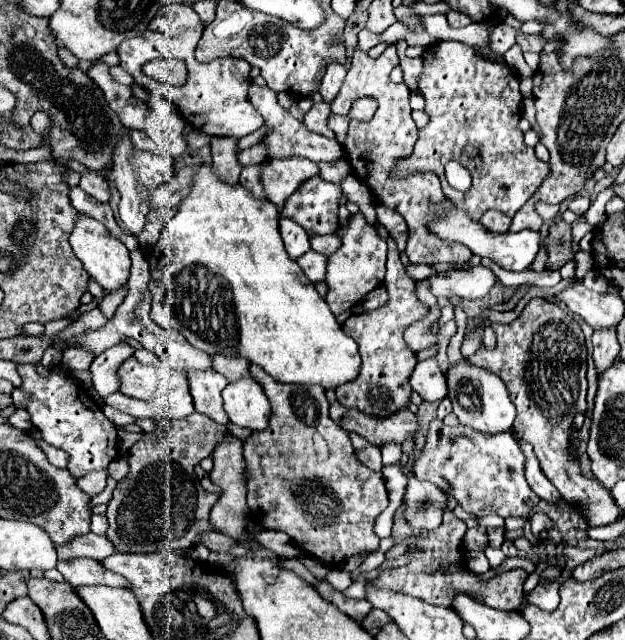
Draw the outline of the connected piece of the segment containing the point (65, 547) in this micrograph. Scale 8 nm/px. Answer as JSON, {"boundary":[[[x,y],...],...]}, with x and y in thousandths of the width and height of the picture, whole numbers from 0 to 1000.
{"boundary":[[[141,831],[138,838],[122,838],[106,850],[90,850],[86,856],[90,856],[93,875],[141,869],[141,872],[150,872],[150,875],[163,878],[166,872],[182,866],[182,856],[179,856],[179,850],[173,850],[173,841],[170,838],[154,838],[147,831]]]}

